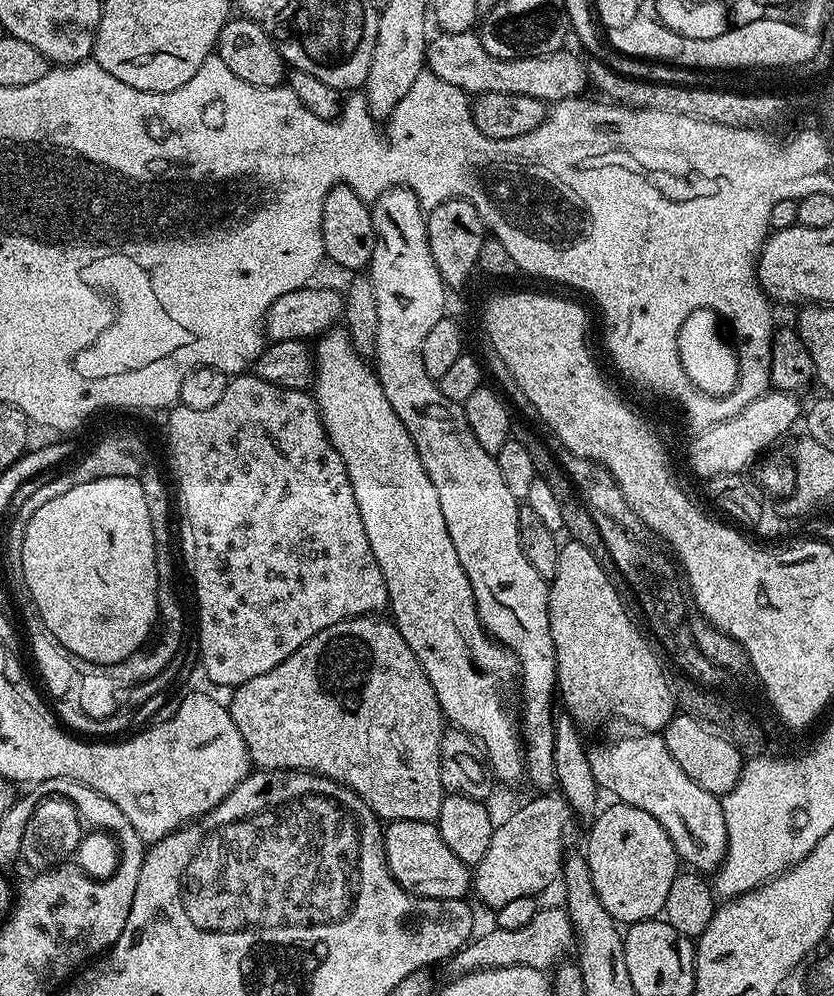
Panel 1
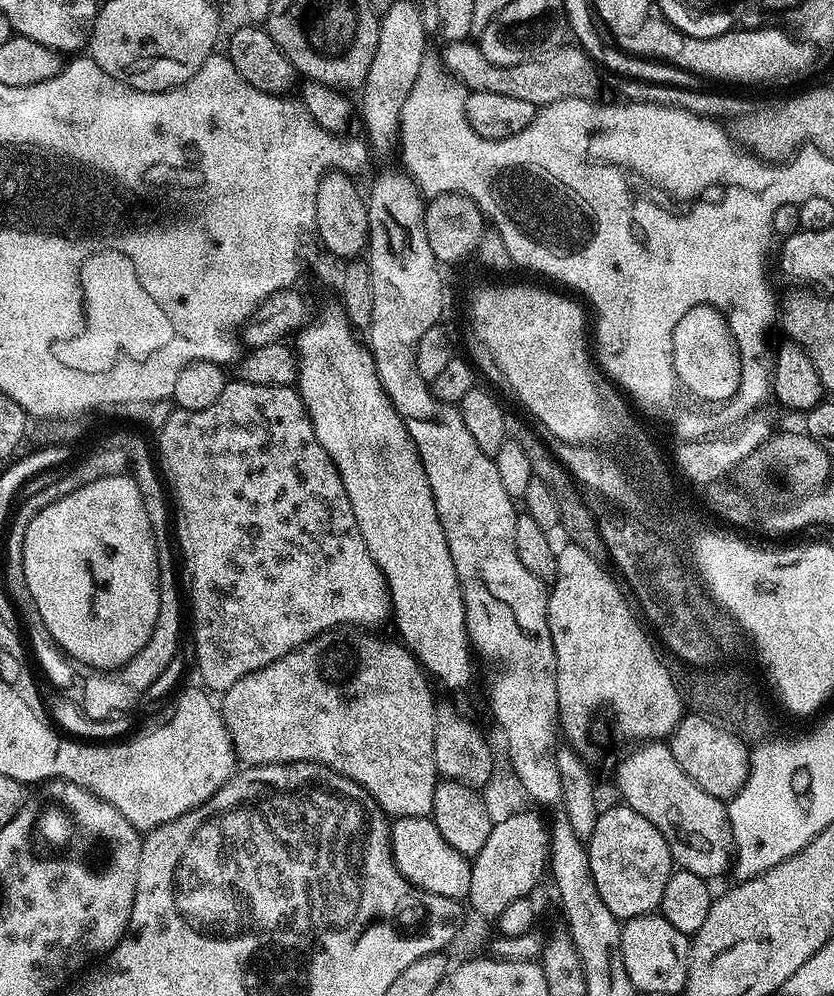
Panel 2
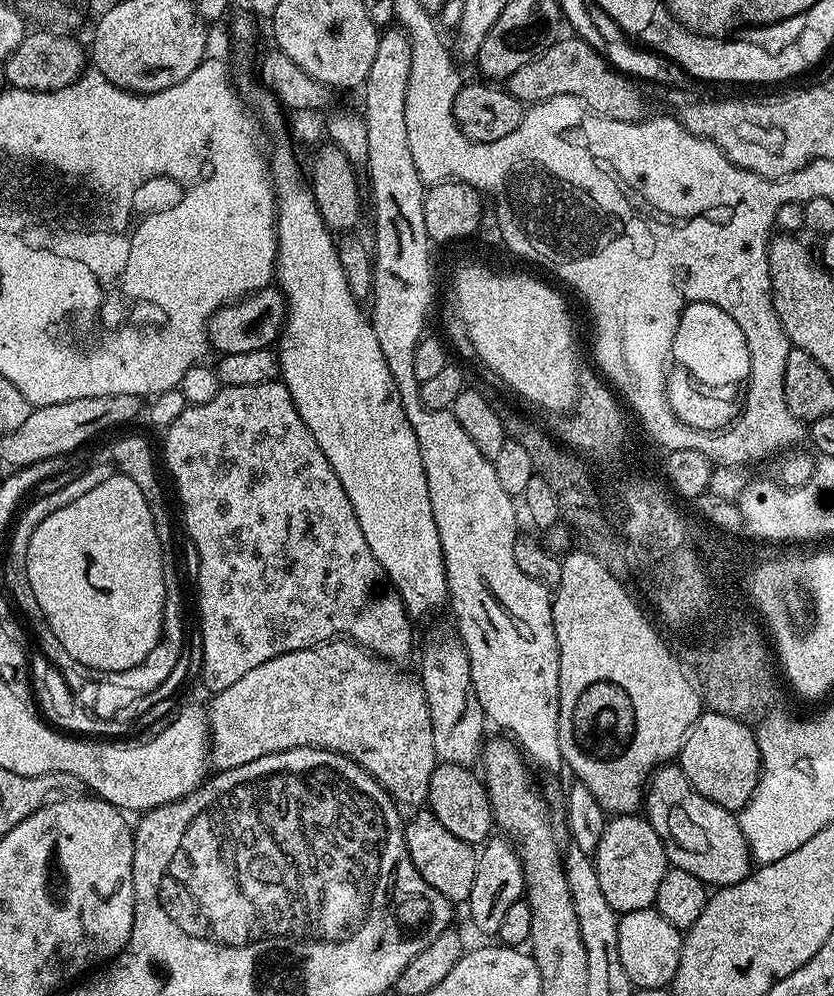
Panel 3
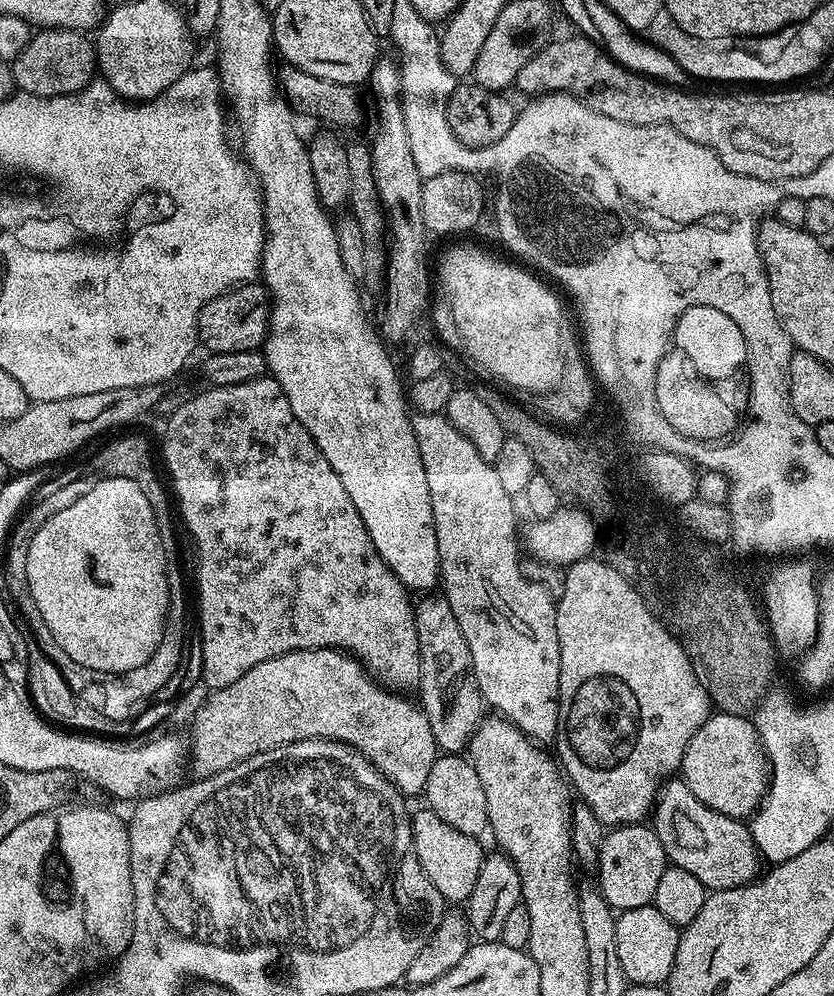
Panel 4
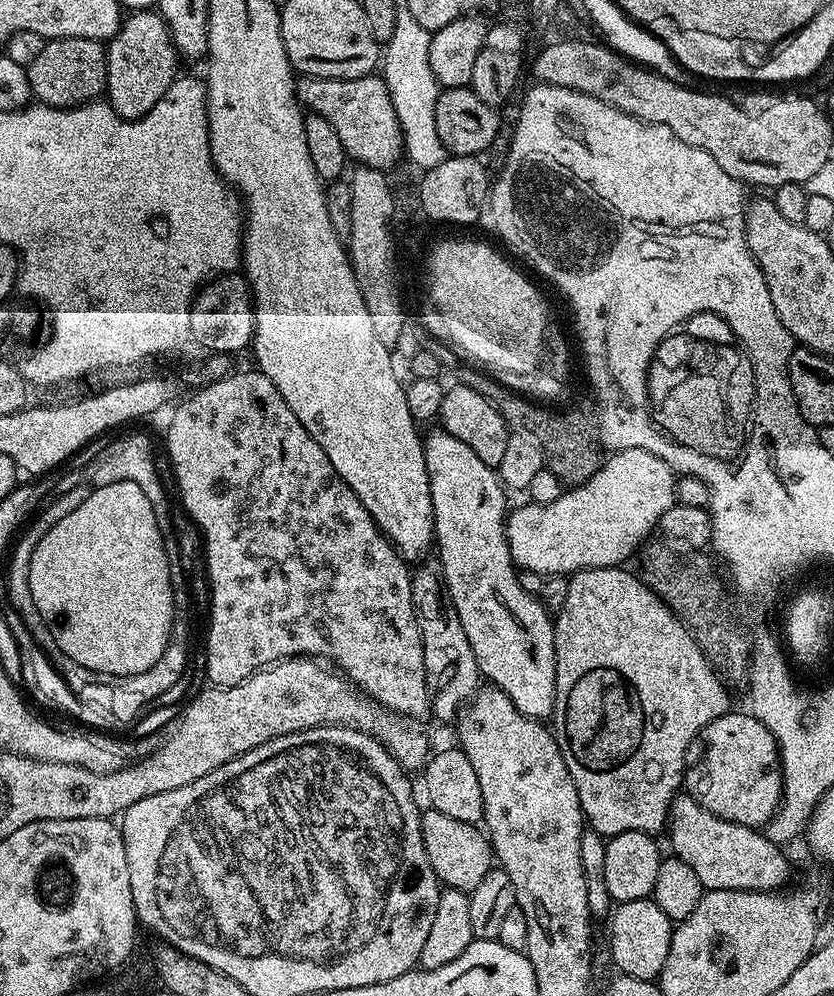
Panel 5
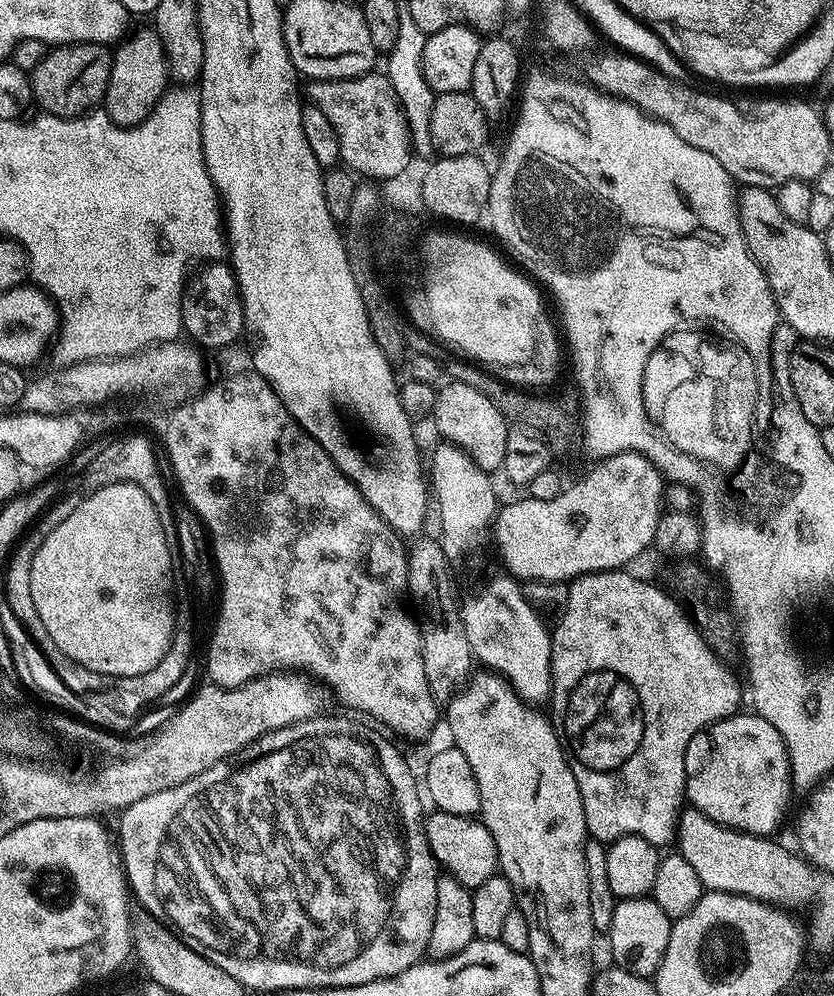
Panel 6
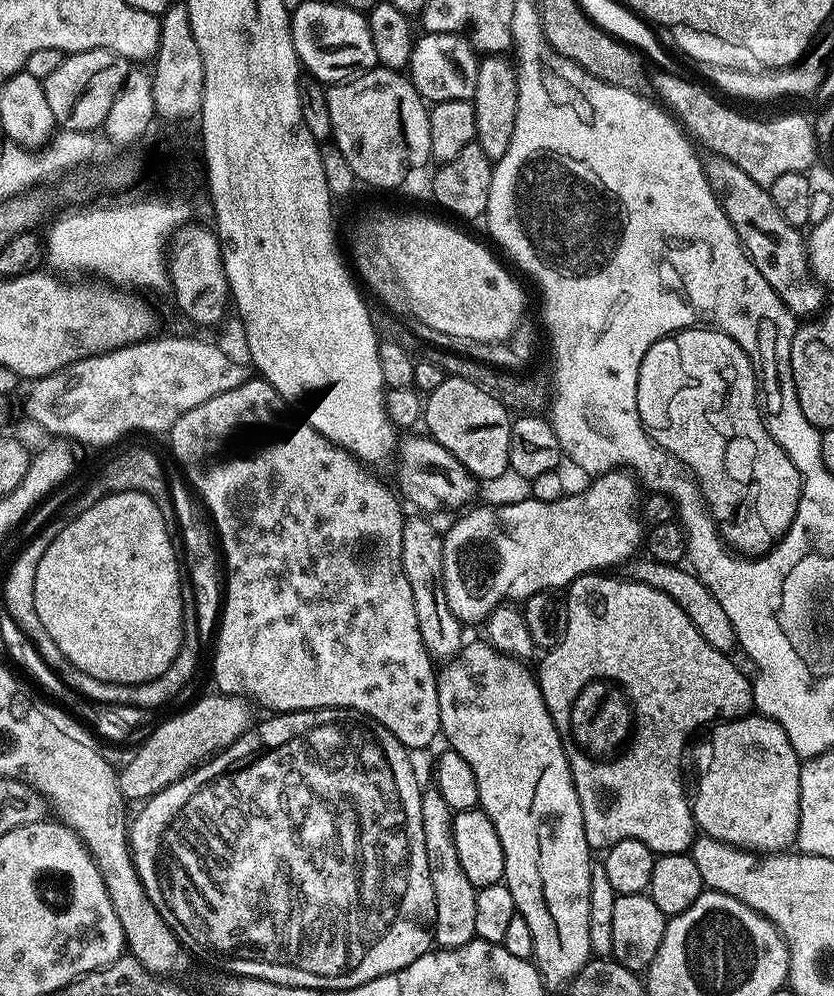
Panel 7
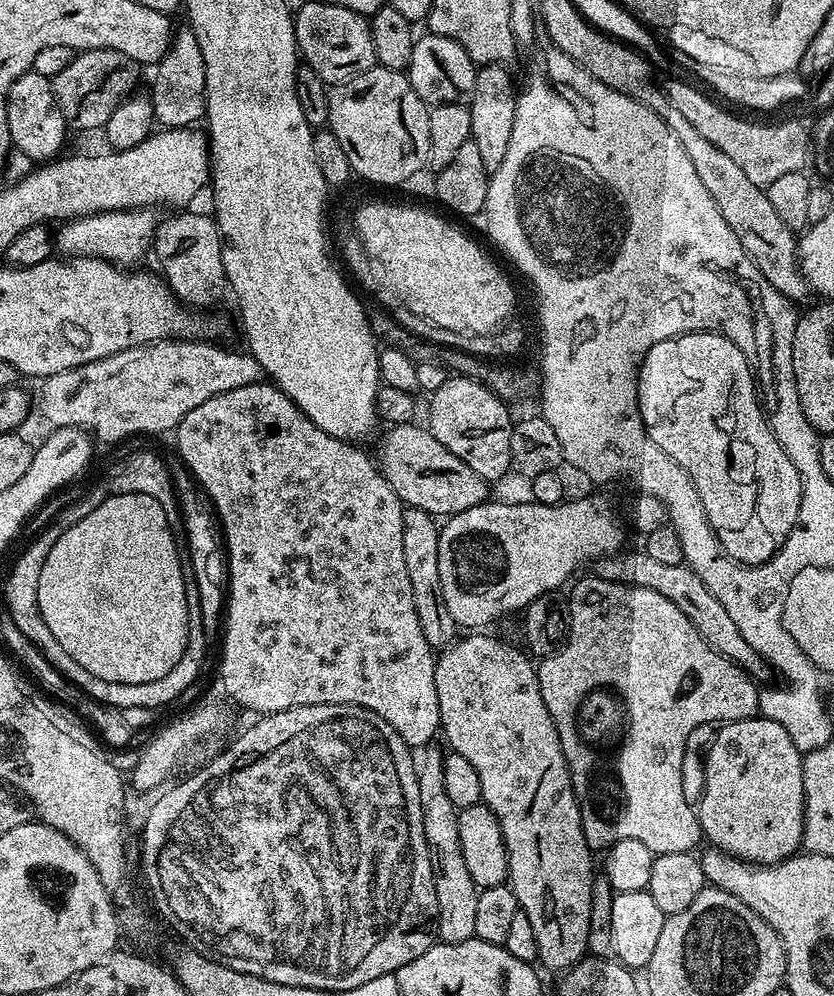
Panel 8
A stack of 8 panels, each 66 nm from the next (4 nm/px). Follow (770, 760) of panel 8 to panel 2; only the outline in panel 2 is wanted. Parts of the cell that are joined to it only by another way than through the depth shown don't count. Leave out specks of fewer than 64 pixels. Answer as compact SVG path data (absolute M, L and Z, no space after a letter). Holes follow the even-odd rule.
M688 714L681 719L670 737L674 762L686 770L686 774L706 794L722 801L730 801L742 790L748 780L750 748L735 731L721 726L705 715Z

